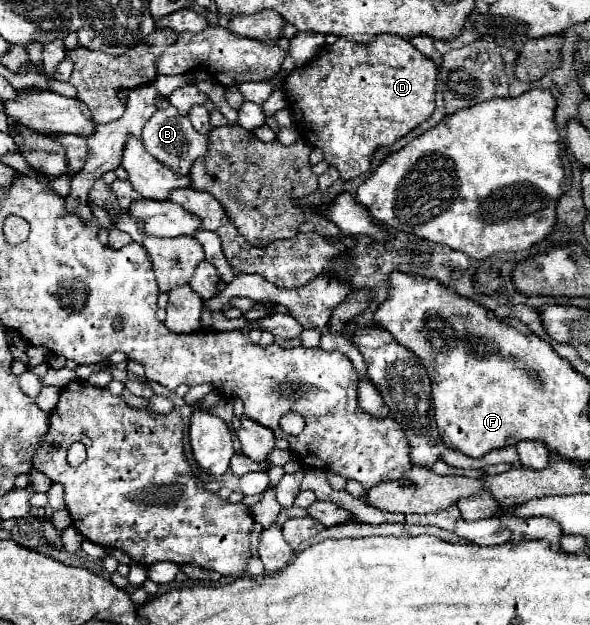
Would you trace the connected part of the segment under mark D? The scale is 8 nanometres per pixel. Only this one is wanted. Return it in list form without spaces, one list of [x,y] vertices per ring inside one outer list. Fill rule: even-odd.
[[[381,35],[375,37],[371,45],[357,45],[349,43],[345,37],[339,37],[333,45],[327,45],[315,61],[293,69],[293,73],[285,79],[283,91],[287,93],[287,101],[295,117],[295,127],[301,137],[313,147],[323,149],[325,161],[339,169],[341,179],[355,179],[369,169],[371,157],[377,147],[395,143],[399,137],[409,133],[433,113],[435,83],[435,63],[429,57],[421,55],[403,37]]]

